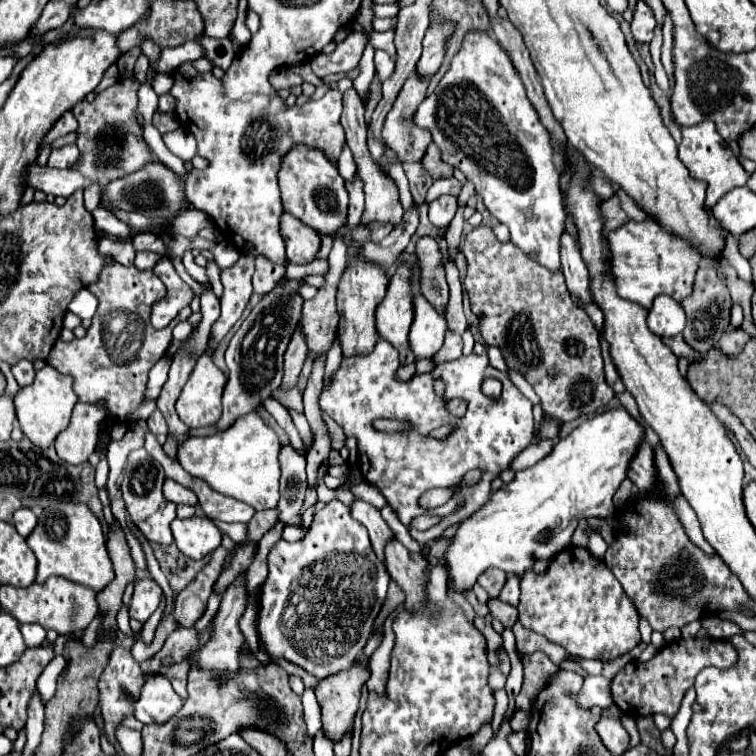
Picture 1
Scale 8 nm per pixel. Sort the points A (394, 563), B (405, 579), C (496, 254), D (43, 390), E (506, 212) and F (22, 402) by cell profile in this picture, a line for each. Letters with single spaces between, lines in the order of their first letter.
A B
C
D F
E

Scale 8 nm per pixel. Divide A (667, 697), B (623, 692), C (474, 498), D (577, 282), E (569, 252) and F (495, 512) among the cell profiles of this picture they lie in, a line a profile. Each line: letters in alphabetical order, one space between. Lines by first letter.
A B
C
D E
F

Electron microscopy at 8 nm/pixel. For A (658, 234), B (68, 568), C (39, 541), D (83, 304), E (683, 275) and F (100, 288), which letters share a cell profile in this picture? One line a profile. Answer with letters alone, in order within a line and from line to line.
A E
B C
D
F

